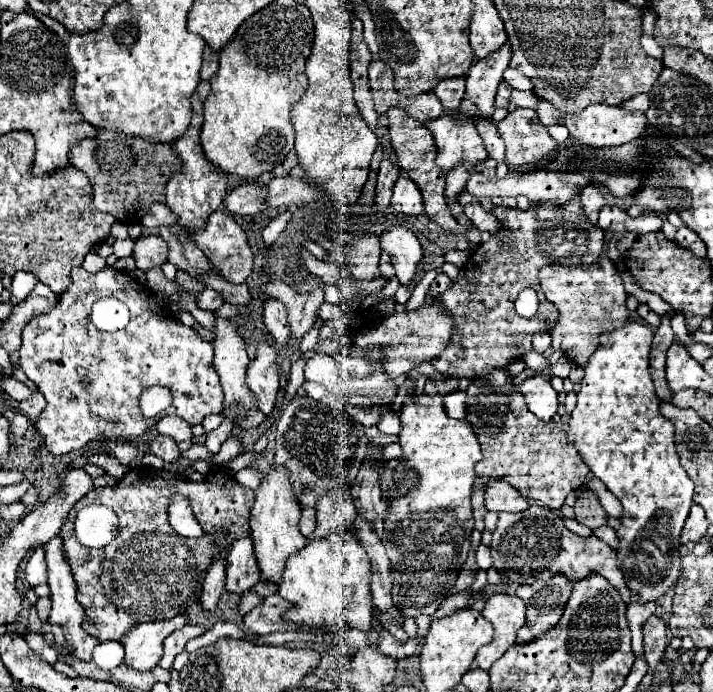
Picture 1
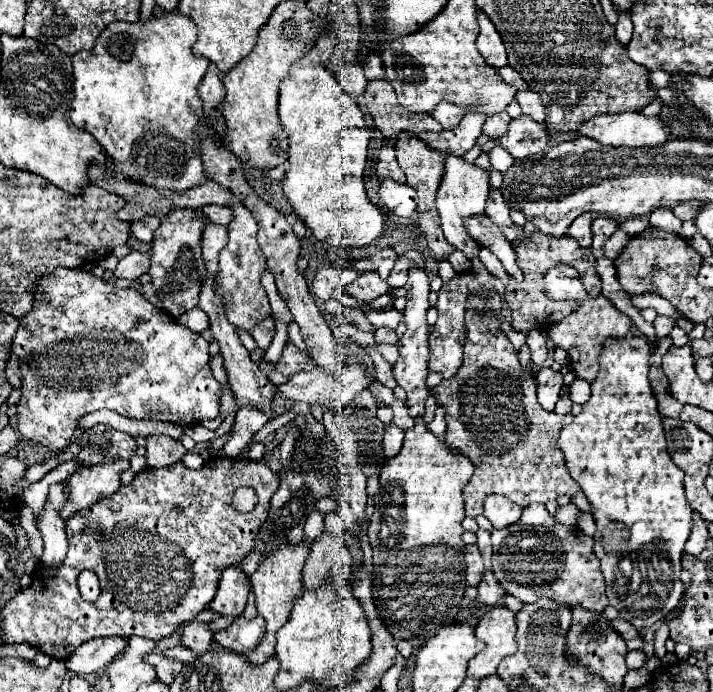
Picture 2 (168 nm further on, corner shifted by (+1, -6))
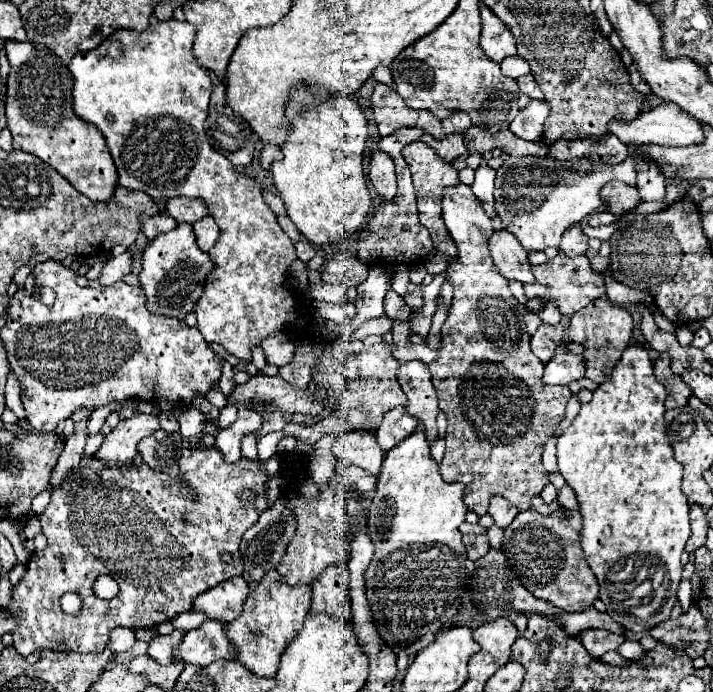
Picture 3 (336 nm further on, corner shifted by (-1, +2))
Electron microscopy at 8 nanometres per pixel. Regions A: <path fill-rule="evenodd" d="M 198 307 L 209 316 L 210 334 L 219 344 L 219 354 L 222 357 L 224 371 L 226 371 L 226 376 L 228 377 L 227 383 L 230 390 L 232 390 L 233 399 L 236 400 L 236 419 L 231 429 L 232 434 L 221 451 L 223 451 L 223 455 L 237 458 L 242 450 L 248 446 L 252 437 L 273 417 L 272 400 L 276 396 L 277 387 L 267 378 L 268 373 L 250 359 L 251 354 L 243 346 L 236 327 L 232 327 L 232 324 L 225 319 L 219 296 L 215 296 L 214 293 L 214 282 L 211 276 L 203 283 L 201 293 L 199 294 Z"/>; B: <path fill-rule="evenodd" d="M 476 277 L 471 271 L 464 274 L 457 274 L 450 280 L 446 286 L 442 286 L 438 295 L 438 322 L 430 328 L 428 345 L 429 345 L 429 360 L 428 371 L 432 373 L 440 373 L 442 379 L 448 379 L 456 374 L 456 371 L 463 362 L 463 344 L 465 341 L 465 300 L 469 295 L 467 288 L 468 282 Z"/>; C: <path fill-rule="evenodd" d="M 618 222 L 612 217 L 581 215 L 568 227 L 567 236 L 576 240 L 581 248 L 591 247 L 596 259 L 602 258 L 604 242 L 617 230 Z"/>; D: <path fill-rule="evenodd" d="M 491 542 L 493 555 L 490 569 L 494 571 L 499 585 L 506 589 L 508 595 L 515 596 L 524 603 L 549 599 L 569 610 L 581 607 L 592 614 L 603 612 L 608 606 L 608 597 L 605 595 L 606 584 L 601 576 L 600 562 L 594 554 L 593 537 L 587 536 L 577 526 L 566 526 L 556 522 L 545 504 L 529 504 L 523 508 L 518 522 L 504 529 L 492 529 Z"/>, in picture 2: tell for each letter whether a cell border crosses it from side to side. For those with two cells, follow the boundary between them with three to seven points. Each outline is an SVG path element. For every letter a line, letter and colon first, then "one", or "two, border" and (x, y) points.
A: two, border (236, 410), (244, 406), (253, 406), (260, 409), (269, 418)
B: one
C: two, border (596, 216), (590, 224), (591, 246)
D: one

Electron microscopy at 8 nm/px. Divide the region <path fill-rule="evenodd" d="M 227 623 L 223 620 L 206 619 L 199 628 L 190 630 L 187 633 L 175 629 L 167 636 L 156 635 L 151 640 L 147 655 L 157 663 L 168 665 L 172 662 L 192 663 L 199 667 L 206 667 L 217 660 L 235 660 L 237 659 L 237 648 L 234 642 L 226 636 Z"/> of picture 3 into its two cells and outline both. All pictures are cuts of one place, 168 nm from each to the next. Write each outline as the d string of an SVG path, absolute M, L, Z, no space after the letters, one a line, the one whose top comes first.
M206 619L199 628L185 633L172 662L192 663L206 667L217 660L237 659L237 648L226 636L227 623Z
M175 629L171 634L167 634L167 636L156 635L151 640L149 648L147 648L147 655L162 665L172 663L172 657L175 656L175 649L183 641L184 636L185 632L178 629Z

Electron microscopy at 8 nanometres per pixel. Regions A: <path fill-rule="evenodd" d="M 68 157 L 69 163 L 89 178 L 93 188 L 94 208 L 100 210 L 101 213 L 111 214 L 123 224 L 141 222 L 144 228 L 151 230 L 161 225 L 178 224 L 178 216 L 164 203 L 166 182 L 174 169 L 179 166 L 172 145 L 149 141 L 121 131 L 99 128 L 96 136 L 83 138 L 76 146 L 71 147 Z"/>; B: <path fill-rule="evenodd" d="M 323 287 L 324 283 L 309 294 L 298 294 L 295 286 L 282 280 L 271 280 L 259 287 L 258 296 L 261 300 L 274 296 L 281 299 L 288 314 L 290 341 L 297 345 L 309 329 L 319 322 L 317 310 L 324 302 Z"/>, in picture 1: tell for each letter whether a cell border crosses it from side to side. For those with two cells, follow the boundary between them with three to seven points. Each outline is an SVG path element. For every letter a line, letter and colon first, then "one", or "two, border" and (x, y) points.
A: two, border (163, 202), (156, 201), (153, 203), (140, 218), (140, 221)
B: one

